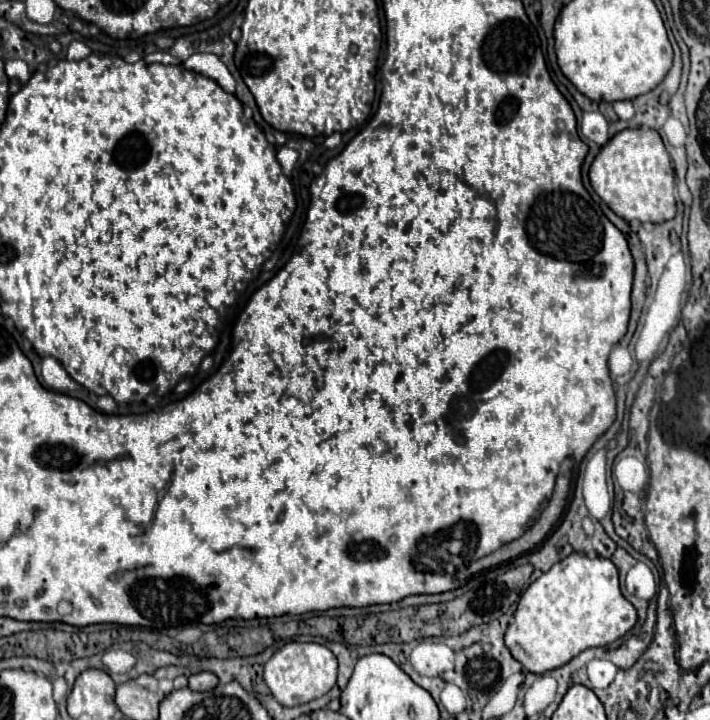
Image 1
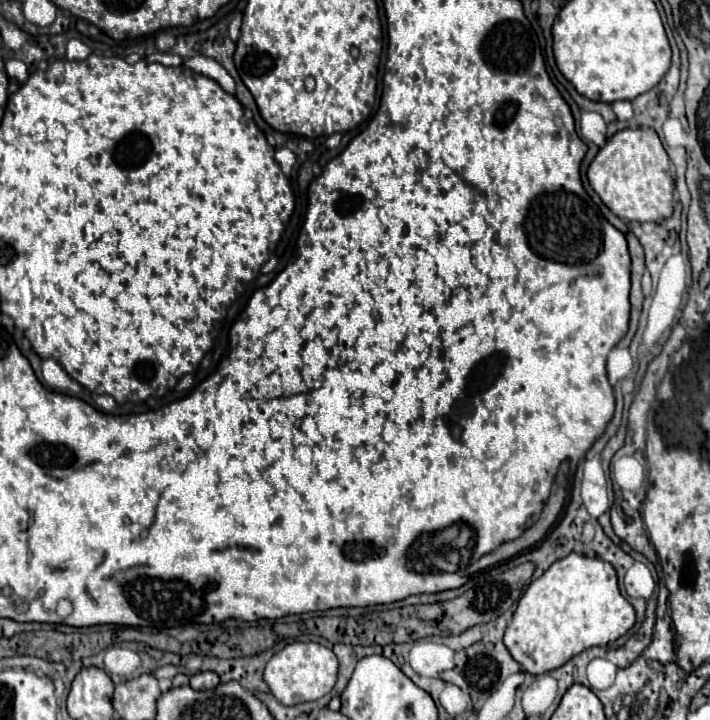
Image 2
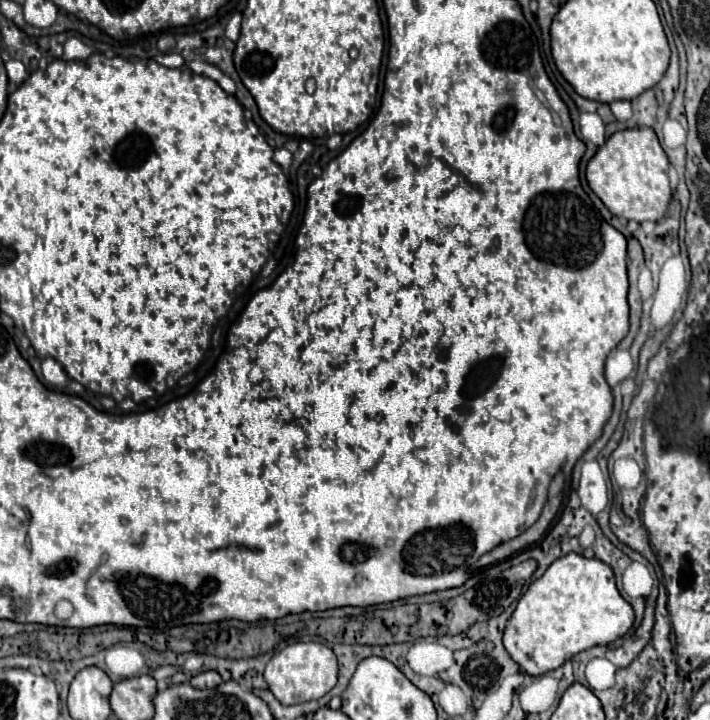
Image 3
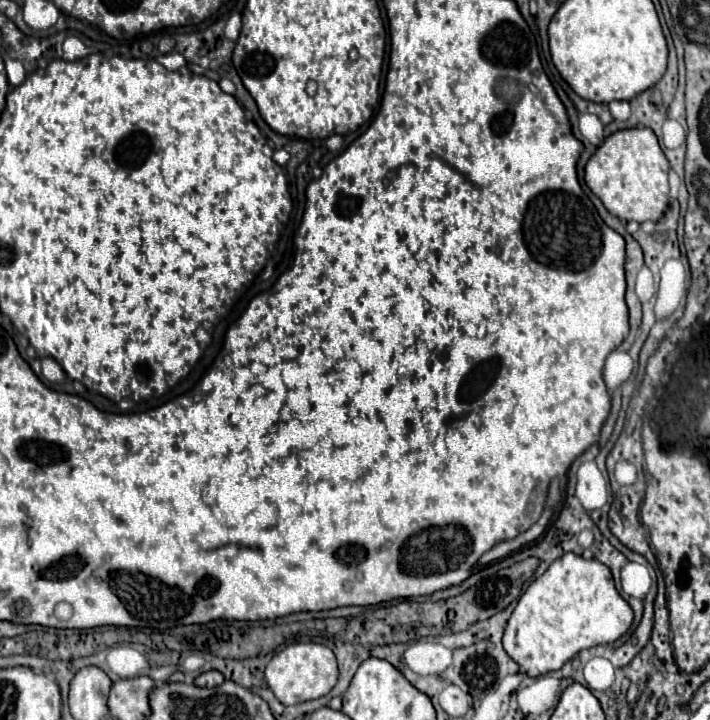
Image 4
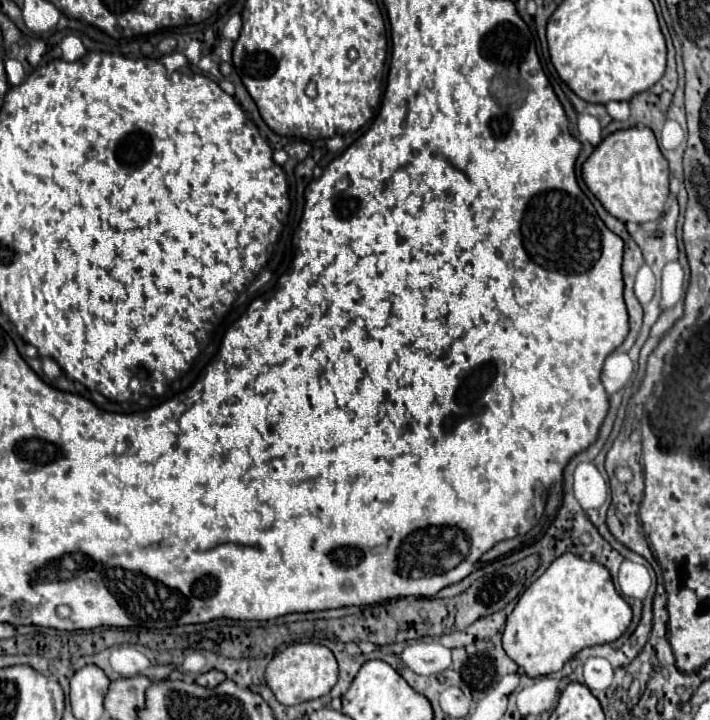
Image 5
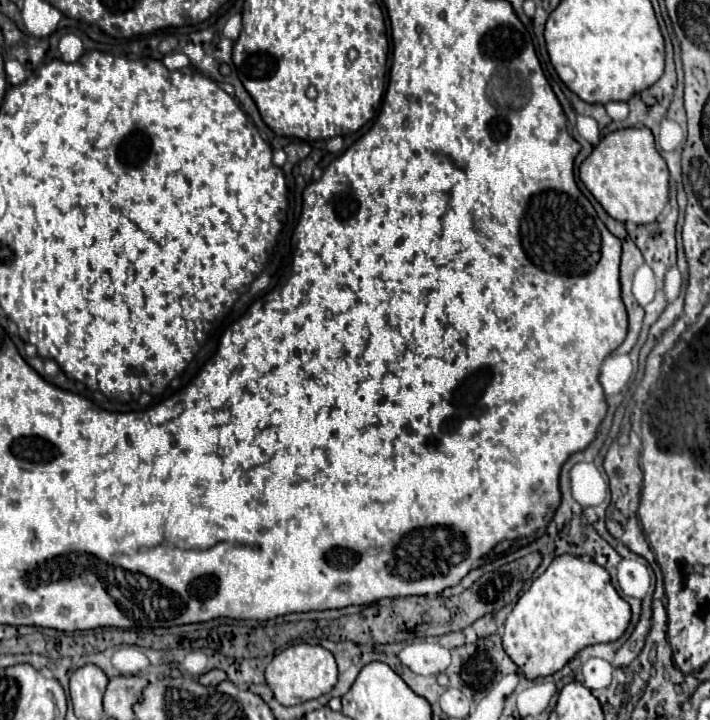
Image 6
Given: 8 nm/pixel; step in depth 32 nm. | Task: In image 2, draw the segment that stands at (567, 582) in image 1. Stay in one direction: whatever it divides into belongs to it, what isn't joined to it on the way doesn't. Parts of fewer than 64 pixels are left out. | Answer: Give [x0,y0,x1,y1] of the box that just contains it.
[504,552,636,674]

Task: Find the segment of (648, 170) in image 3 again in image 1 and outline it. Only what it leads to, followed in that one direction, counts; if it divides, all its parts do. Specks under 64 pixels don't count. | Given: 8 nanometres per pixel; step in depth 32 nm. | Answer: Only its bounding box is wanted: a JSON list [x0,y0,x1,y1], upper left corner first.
[590,128,676,222]

